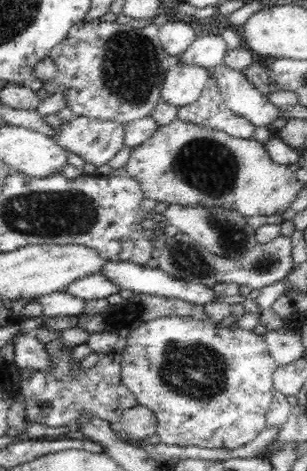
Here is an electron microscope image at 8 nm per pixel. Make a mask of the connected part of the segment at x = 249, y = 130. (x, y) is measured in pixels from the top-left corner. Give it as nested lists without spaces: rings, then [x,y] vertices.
[[[213,77],[196,102],[178,108],[178,119],[245,140],[251,139],[257,128],[225,106],[219,85]]]

